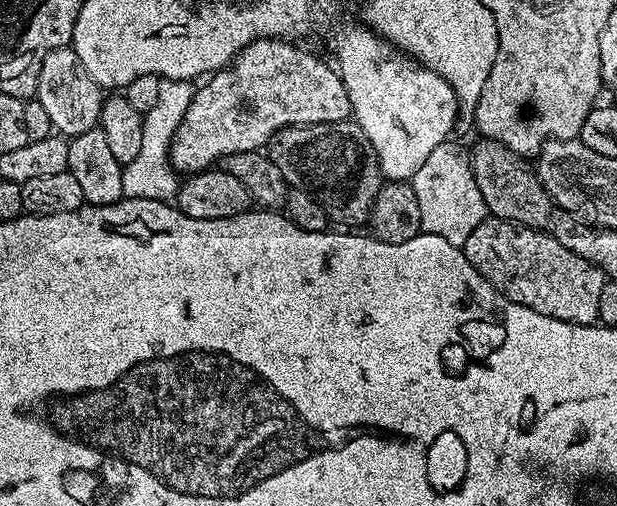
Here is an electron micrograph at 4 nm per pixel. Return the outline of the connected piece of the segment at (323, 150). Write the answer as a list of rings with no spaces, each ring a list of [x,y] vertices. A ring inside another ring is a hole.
[[[353,120],[333,121],[327,125],[285,125],[269,141],[268,155],[272,163],[280,167],[287,186],[311,193],[326,208],[327,218],[338,224],[335,226],[362,227],[369,222],[372,203],[382,190],[384,178],[372,143],[368,143],[364,131]]]

